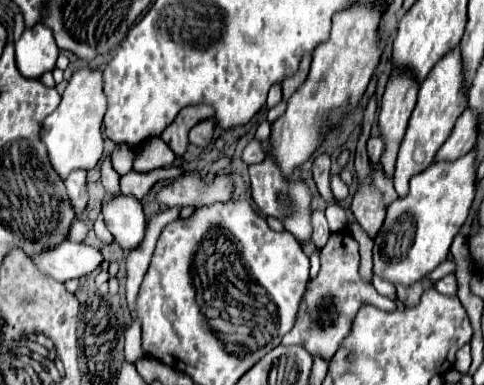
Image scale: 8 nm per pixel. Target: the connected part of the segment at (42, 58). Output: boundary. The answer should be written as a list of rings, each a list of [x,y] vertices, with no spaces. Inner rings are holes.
[[[42,22],[26,28],[16,44],[16,66],[26,78],[40,78],[52,70],[58,58],[58,46],[54,46],[54,34]]]

